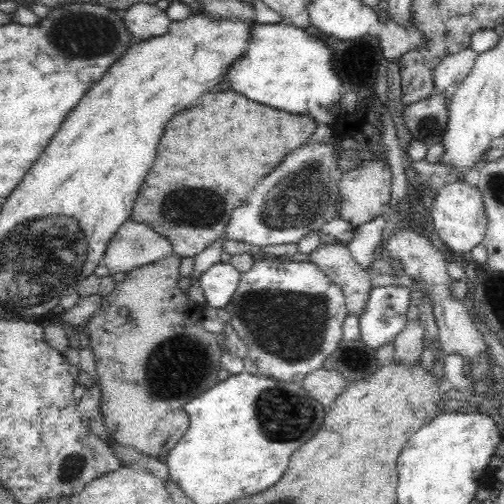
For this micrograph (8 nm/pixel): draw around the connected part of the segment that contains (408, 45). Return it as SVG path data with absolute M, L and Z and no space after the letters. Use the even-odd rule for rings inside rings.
M375 10L379 16L379 22L374 32L378 34L383 50L383 58L388 63L397 63L399 58L409 50L421 47L425 43L425 36L412 24L410 27L402 27L392 19L388 21L388 11Z

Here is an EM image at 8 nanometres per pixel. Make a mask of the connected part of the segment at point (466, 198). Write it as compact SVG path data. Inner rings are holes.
M464 180L445 183L436 192L436 198L430 209L434 219L432 231L438 233L448 250L452 250L455 254L470 254L472 249L483 244L488 226L480 191L477 187L470 187Z

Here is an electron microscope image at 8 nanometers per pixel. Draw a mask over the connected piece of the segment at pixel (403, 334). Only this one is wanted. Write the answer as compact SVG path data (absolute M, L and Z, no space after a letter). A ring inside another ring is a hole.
M419 319L410 320L405 328L398 334L394 344L395 360L414 364L418 362L423 351L424 333L426 326Z

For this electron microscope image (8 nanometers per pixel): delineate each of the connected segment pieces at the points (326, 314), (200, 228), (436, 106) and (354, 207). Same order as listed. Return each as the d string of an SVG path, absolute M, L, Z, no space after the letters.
M258 260L241 280L230 302L223 306L230 315L229 323L247 347L247 356L253 360L257 374L280 382L302 385L308 372L327 366L326 358L343 340L342 322L348 307L342 289L330 281L318 265L307 262Z
M226 90L226 92L208 92L204 94L196 106L190 106L178 114L174 114L174 118L166 124L164 128L164 136L160 140L160 146L156 150L156 160L154 160L154 166L152 170L148 172L146 180L142 183L140 190L138 191L137 198L132 210L130 220L138 222L141 225L148 226L151 230L154 230L157 234L166 238L172 247L173 254L177 257L194 257L202 252L204 248L210 246L218 237L225 234L229 219L231 218L232 212L246 200L248 192L252 190L252 186L256 186L256 182L264 176L264 174L270 174L284 158L284 154L288 154L291 150L294 150L296 146L304 144L310 141L317 124L312 117L299 114L290 114L283 110L276 110L269 106L260 106L248 98L244 98L242 94L238 92L232 92L232 90Z
M434 93L424 100L406 104L402 117L412 140L423 142L427 147L438 142L448 120L444 95Z
M364 161L357 168L346 171L339 182L340 219L350 222L353 227L360 227L385 213L391 198L390 176L390 167L385 161Z

